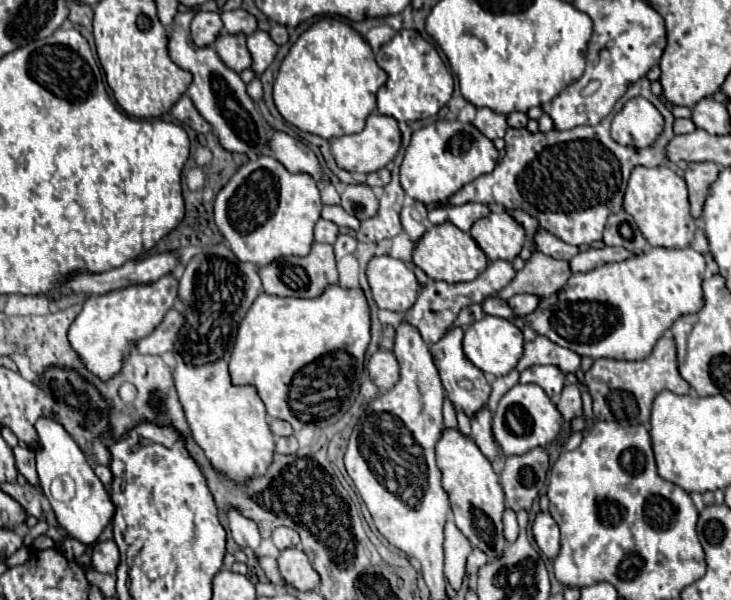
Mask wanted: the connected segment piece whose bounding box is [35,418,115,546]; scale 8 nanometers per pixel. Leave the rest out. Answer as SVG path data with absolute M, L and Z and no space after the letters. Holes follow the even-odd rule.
M39 418L35 428L37 428L37 434L39 434L39 448L35 450L39 484L41 484L47 500L51 502L51 506L55 510L57 522L65 530L67 536L77 538L87 546L93 546L97 542L99 534L103 532L103 528L107 524L111 524L111 520L113 520L115 506L111 502L111 496L105 490L105 486L101 484L101 480L97 478L97 474L93 472L93 468L87 464L83 450L77 446L77 442L67 434L67 430L59 422L55 422L51 418ZM61 474L69 474L77 484L77 494L69 502L53 500L53 496L49 492L49 484L53 482L53 478L57 478Z

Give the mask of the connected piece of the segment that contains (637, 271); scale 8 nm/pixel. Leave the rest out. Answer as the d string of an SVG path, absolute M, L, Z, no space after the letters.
M691 246L683 250L669 248L649 248L623 262L603 264L585 274L575 274L569 278L567 286L561 288L551 300L545 300L525 322L537 332L547 336L559 346L565 346L579 356L589 358L615 358L615 360L643 360L651 354L655 342L663 336L671 324L683 314L695 314L703 308L703 274L705 258Z

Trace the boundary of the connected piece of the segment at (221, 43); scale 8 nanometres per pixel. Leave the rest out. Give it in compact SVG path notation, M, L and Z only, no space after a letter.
M221 32L217 40L213 42L213 48L217 50L219 58L237 74L251 66L251 54L245 46L245 34L229 34Z

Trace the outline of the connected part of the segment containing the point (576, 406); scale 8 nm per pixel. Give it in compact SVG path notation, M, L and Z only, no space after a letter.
M567 384L563 388L561 398L557 402L557 410L559 410L559 414L563 416L565 422L571 422L573 418L583 414L583 408L581 408L581 390L579 390L577 384Z

